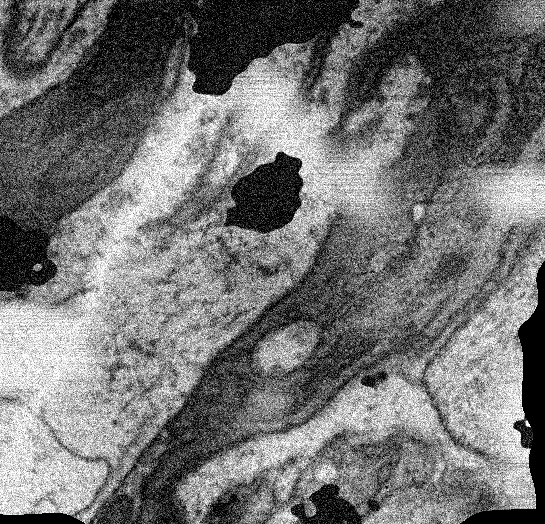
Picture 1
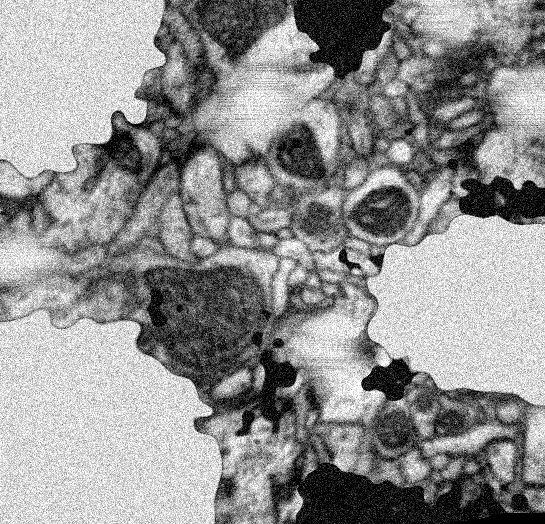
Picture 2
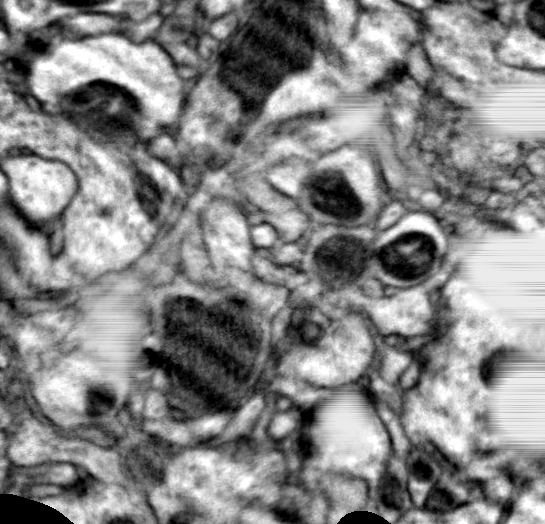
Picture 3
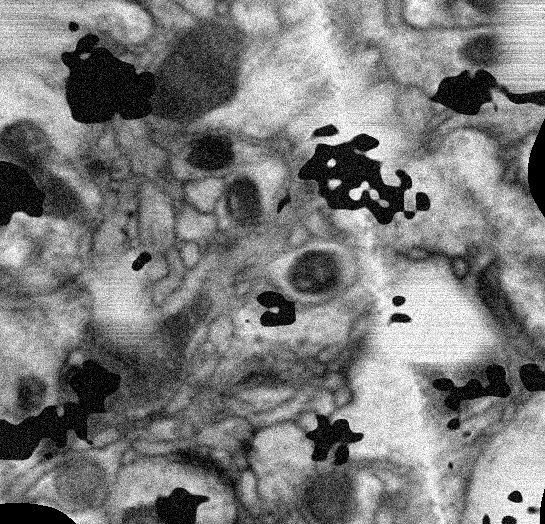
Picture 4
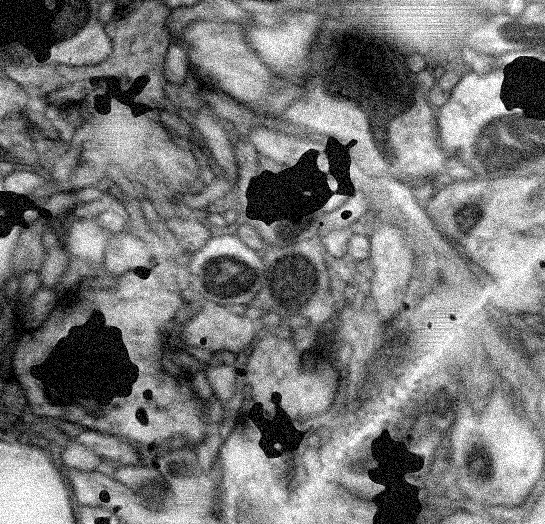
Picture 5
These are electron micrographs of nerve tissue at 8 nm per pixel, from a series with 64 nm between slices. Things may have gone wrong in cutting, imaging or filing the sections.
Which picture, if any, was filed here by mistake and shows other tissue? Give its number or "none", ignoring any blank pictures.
1

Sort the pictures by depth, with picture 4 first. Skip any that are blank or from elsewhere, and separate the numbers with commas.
4, 2, 3, 5

